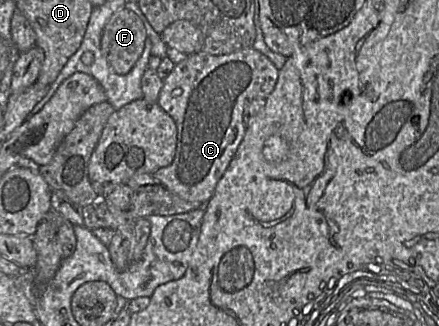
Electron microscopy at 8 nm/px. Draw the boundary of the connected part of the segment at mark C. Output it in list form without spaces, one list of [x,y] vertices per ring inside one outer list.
[[[250,47],[241,49],[225,55],[211,55],[206,53],[196,53],[188,55],[187,58],[176,64],[170,75],[163,80],[163,87],[160,91],[157,104],[174,120],[177,127],[177,147],[173,162],[167,167],[160,168],[151,175],[160,182],[168,191],[178,195],[182,199],[191,202],[205,204],[215,191],[216,185],[229,167],[240,143],[246,132],[246,120],[244,110],[246,106],[256,98],[266,98],[274,90],[279,75],[279,69],[263,53]]]

